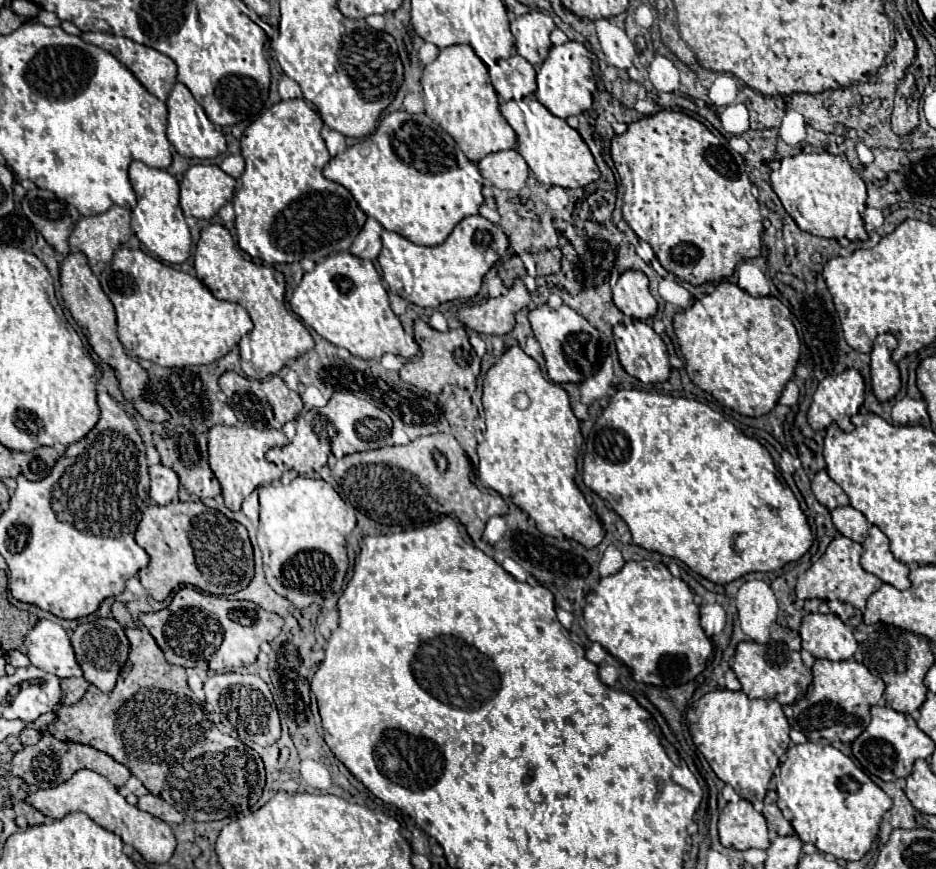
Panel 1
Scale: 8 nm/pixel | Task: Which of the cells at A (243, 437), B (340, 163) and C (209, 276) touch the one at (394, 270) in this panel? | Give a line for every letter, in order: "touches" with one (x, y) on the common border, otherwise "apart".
A: apart
B: touches (430, 245)
C: apart

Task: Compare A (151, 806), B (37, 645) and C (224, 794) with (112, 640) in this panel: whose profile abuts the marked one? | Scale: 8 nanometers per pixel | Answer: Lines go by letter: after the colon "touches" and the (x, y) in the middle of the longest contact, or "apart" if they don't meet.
A: apart
B: touches (75, 655)
C: touches (121, 667)

